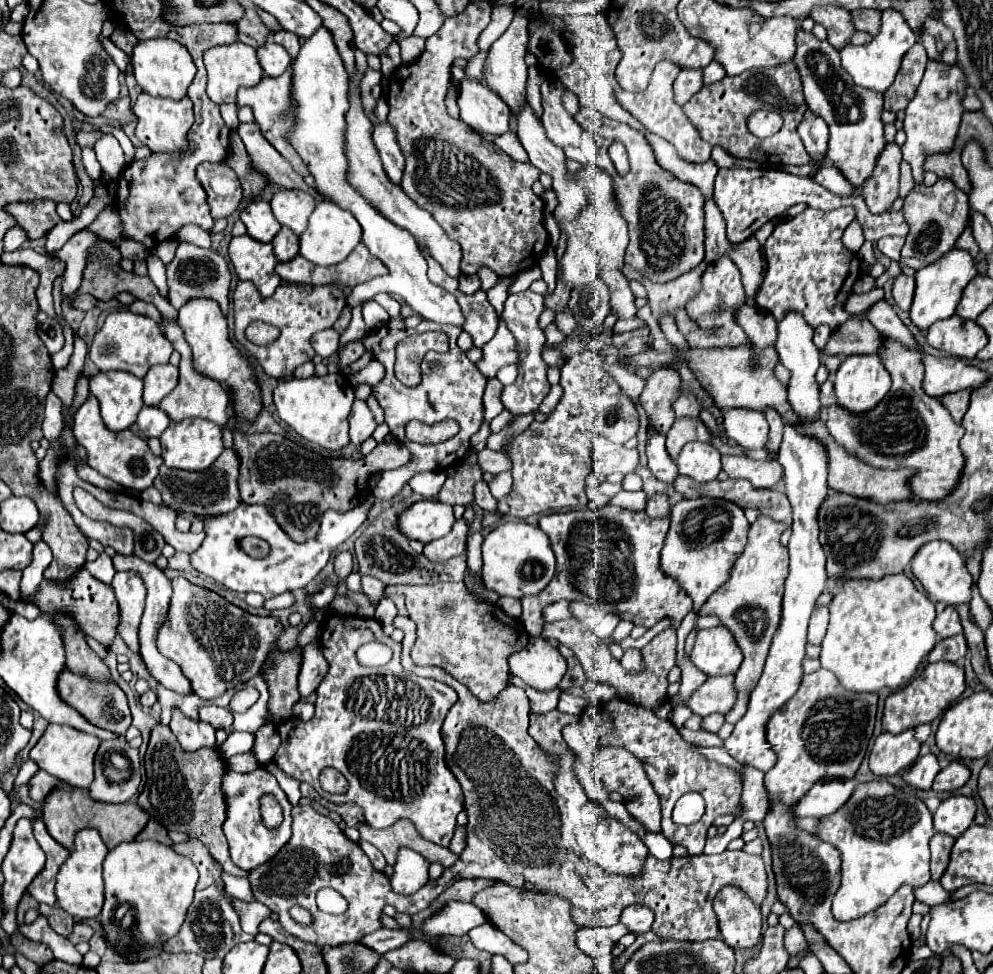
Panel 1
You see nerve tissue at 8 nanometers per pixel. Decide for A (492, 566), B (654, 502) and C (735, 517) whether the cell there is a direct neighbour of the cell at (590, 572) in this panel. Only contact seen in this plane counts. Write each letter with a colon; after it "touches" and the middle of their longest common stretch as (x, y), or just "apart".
A: touches (555, 564)
B: touches (654, 517)
C: touches (669, 574)

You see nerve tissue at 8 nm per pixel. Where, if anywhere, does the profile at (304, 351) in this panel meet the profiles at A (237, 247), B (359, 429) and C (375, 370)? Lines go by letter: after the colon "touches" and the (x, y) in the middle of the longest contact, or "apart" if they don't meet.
A: touches (258, 289)
B: apart
C: apart

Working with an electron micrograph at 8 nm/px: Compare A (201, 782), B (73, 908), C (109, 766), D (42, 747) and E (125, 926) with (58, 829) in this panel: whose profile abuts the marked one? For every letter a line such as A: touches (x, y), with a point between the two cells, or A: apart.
A: touches (143, 809)
B: touches (92, 828)
C: touches (104, 802)
D: touches (75, 786)
E: touches (120, 843)

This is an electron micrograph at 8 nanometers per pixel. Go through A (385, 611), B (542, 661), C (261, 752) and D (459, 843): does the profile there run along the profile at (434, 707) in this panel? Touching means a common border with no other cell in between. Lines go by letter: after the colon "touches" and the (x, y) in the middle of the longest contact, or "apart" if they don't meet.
A: touches (378, 621)
B: apart
C: touches (278, 745)
D: touches (452, 838)

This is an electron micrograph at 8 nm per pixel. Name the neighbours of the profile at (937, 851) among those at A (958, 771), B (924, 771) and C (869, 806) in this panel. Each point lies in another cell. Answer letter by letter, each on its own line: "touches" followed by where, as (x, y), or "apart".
A: apart
B: apart
C: touches (929, 857)

